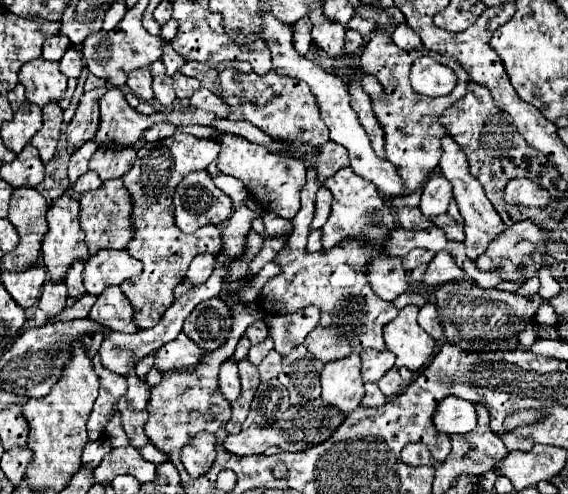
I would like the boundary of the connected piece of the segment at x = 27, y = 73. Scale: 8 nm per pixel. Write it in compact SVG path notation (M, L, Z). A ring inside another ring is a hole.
M34 59L20 67L20 83L26 87L26 99L44 107L50 101L64 99L66 77L60 73L56 61Z

